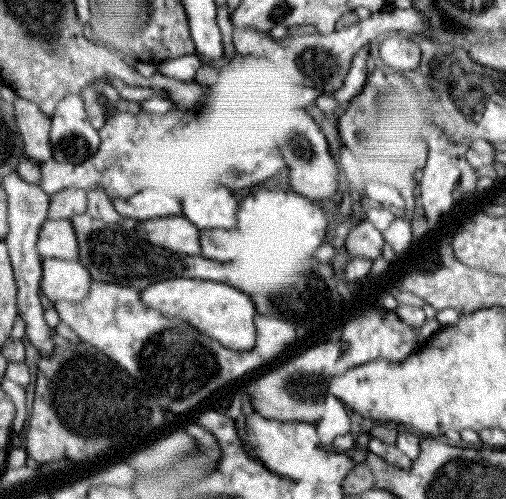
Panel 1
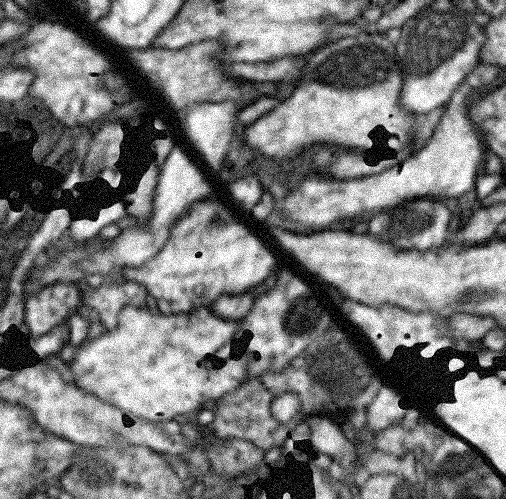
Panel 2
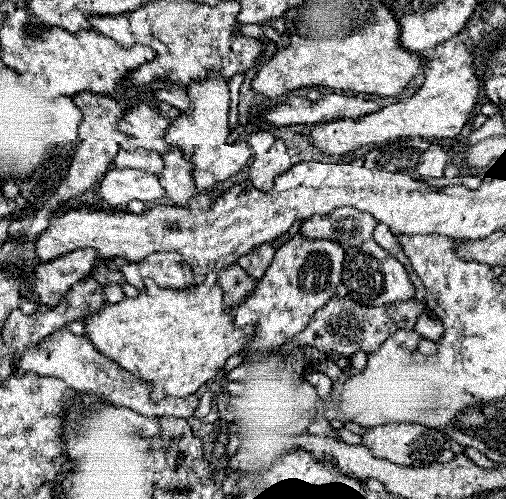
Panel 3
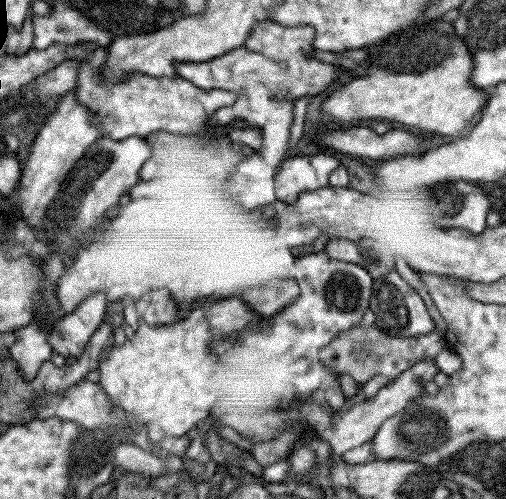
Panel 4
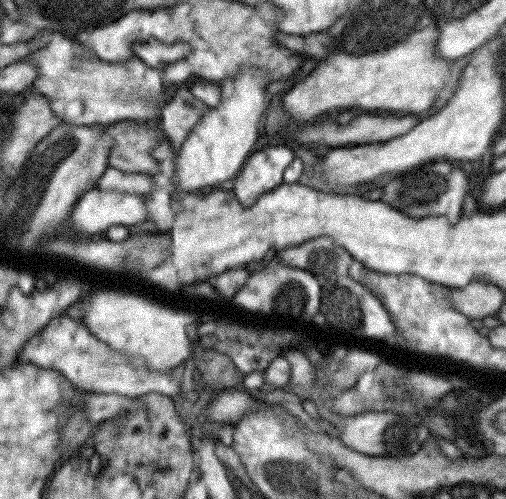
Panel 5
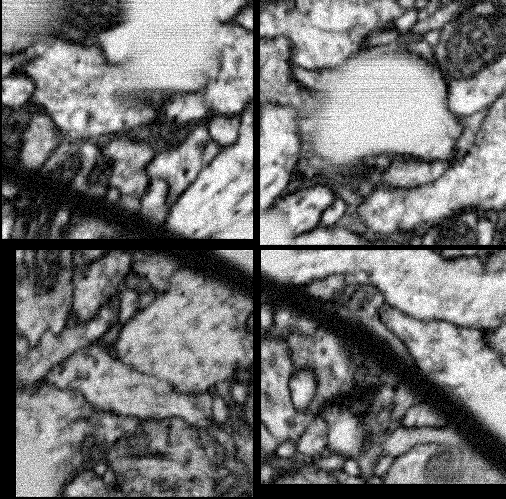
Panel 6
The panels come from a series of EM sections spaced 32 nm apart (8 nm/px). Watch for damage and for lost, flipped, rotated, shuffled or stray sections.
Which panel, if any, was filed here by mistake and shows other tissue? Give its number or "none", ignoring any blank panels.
1

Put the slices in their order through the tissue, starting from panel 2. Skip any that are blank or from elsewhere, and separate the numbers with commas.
2, 6, 5, 3, 4

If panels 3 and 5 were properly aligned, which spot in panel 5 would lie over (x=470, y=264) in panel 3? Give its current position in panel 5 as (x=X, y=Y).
(x=448, y=313)

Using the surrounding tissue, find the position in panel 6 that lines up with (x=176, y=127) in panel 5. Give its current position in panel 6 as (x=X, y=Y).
(x=182, y=175)

